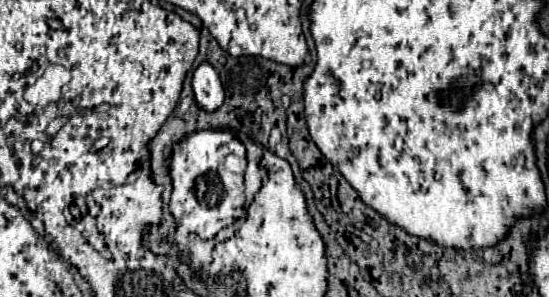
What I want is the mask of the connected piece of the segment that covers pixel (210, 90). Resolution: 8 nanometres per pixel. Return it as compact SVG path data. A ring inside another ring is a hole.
M202 63L192 77L192 89L198 107L204 111L216 111L224 103L224 87L218 73L210 63Z

